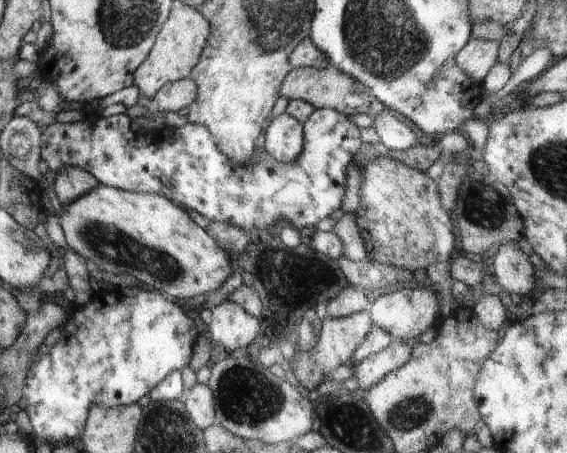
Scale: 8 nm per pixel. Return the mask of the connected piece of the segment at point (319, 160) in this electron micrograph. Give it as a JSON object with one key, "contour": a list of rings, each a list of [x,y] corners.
{"contour":[[[316,108],[303,124],[303,151],[294,163],[272,161],[266,151],[260,153],[260,161],[252,158],[248,167],[230,165],[230,159],[222,155],[208,129],[202,125],[186,123],[179,129],[164,126],[149,133],[131,131],[131,119],[126,114],[100,117],[94,124],[88,121],[76,123],[50,123],[40,135],[40,159],[44,170],[55,173],[64,168],[80,167],[92,174],[104,186],[130,192],[154,193],[166,197],[174,205],[188,211],[196,211],[206,219],[230,223],[242,227],[256,238],[279,232],[290,223],[294,229],[314,227],[333,211],[342,207],[346,191],[346,169],[353,164],[354,155],[362,146],[360,129],[344,113],[329,108]]]}

